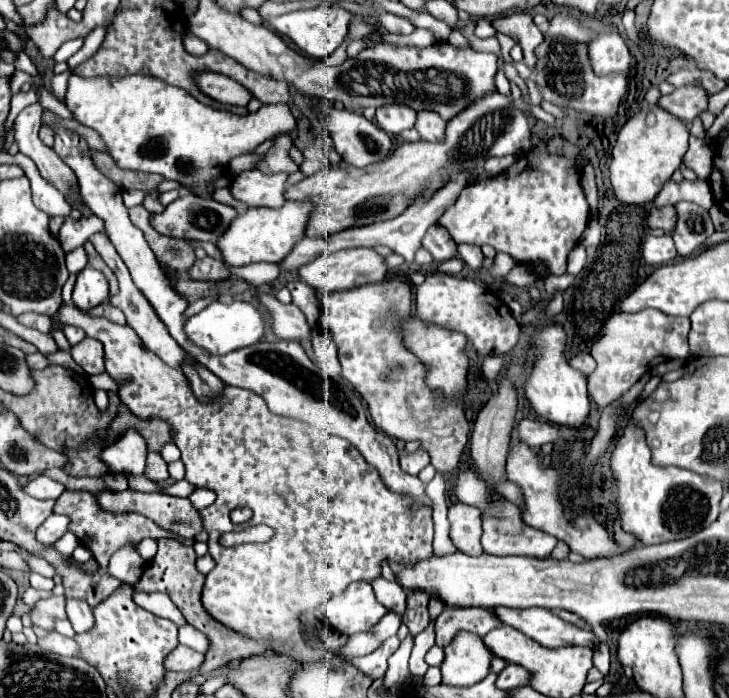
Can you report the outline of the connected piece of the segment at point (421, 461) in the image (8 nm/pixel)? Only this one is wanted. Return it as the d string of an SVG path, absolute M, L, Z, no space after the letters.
M417 449L415 453L401 457L401 469L409 475L417 475L425 465L429 465L429 455L423 449Z

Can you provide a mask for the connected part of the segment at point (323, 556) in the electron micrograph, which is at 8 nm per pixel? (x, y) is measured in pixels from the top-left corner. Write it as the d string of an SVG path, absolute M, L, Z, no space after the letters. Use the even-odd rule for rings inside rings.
M61 305L55 317L63 325L81 327L89 337L103 343L105 371L119 383L117 393L121 401L141 419L157 417L167 421L173 443L181 449L185 479L195 487L215 491L217 501L199 511L203 515L203 529L209 535L209 553L217 563L207 575L201 593L203 607L213 619L249 637L291 643L291 655L311 663L325 657L325 651L309 649L303 643L299 619L303 611L312 609L318 621L324 623L323 619L319 619L319 609L333 596L341 595L349 583L359 579L373 583L381 575L385 561L395 569L399 563L419 563L419 559L429 559L433 555L431 509L403 503L401 497L395 497L391 491L387 491L377 473L365 463L361 453L347 439L329 435L327 431L321 431L305 421L275 415L269 411L263 397L239 387L225 385L223 395L217 395L211 399L211 403L199 403L183 371L167 367L167 363L163 363L153 351L147 351L131 327L111 323L103 317L91 317L75 305ZM235 507L249 507L253 511L253 519L243 525L233 525L229 513ZM261 523L275 531L269 541L245 543L231 549L219 545L219 537L223 533L243 531Z

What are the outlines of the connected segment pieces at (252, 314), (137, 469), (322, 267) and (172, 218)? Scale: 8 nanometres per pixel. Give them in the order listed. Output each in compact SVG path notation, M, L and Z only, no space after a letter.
M215 301L209 307L205 307L201 313L187 319L185 333L195 345L199 345L211 353L225 355L229 351L259 343L265 333L265 315L261 309L257 309L255 305L251 305L247 301L231 301L231 303Z
M129 427L119 439L119 443L101 451L99 459L109 467L111 473L131 477L131 475L145 475L147 467L147 441L137 427Z
M355 247L355 249L341 249L337 253L323 253L319 255L315 261L303 265L299 269L301 279L315 287L315 289L323 289L323 291L345 291L351 287L359 287L359 285L367 285L367 283L379 283L385 279L387 273L387 265L385 265L385 257L379 255L375 249L367 249L367 247Z
M191 193L179 195L171 205L165 207L163 213L151 215L151 225L161 233L161 235L171 235L171 237L181 237L181 239L193 239L193 241L217 241L223 231L227 231L227 225L237 217L237 211L229 205L217 203L213 199L201 199Z

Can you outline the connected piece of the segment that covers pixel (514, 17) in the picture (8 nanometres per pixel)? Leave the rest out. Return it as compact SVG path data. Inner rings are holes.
M517 11L517 13L511 13L511 15L503 15L503 17L493 19L491 25L499 33L509 35L511 39L515 39L515 43L521 45L523 55L525 55L525 63L533 69L533 65L537 61L535 47L543 41L543 33L533 23L533 17L527 11Z

